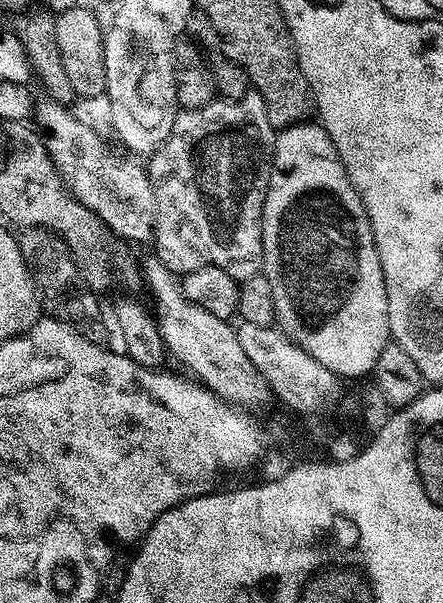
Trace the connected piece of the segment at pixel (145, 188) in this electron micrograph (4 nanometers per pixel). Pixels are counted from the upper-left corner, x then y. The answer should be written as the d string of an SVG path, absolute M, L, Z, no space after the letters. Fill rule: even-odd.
M46 99L46 102L41 102L40 108L37 110L36 118L38 117L38 121L40 124L43 125L44 128L47 129L50 133L55 133L54 142L51 140L49 142L48 148L50 150L50 157L52 160L54 160L54 166L58 169L58 173L62 176L62 180L66 183L66 188L70 190L71 193L74 194L75 197L78 198L78 201L81 202L83 206L85 206L86 209L91 209L92 212L94 212L94 215L96 217L99 217L102 221L102 224L106 226L107 230L111 234L115 233L118 237L123 237L126 241L146 241L149 242L151 238L154 236L154 212L156 211L156 199L152 195L152 183L150 182L150 174L147 172L145 168L142 169L140 166L137 165L134 160L131 159L129 156L121 157L120 154L117 153L116 150L113 149L110 145L105 145L104 142L102 142L102 137L100 134L97 133L96 130L93 129L90 125L85 125L82 121L73 121L72 118L70 118L70 113L65 104L54 102L53 100Z

